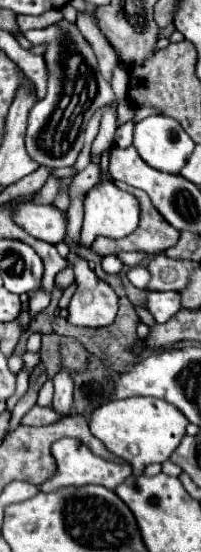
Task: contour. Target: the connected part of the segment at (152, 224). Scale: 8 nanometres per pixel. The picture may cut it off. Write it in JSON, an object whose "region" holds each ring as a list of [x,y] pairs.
{"region":[[[113,181],[119,189],[129,191],[131,195],[137,197],[139,207],[141,207],[141,219],[137,229],[129,235],[123,237],[119,241],[113,241],[111,237],[97,237],[97,241],[93,241],[91,249],[105,257],[109,253],[119,253],[119,251],[145,251],[145,253],[163,253],[169,247],[173,247],[179,241],[179,231],[173,229],[161,215],[159,211],[153,207],[151,199],[147,197],[145,191],[141,189],[133,189],[121,181]]]}

